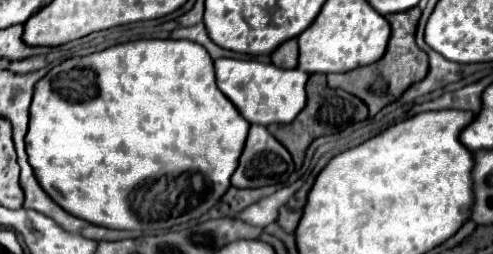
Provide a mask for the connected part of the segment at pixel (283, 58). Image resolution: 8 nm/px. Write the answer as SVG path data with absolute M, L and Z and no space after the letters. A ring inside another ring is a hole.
M292 38L284 42L282 46L278 46L272 52L272 64L280 68L296 68L298 66L298 40Z

